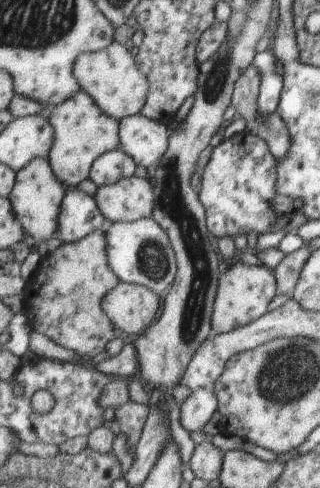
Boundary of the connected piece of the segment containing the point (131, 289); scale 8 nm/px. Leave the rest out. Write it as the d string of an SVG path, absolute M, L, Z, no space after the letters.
M119 282L113 290L103 295L103 311L126 339L133 338L157 317L159 299L150 288L127 282Z

